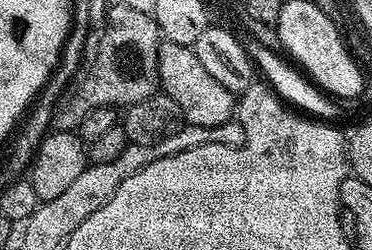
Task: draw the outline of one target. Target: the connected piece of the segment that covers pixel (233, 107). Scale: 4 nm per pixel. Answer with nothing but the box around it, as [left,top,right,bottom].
[159,40,237,127]

